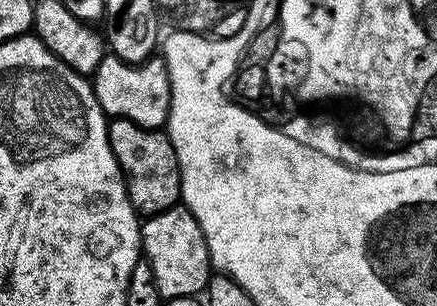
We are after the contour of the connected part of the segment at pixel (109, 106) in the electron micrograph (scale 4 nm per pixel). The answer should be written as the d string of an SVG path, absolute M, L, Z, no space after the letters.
M109 53L99 61L97 70L91 75L91 82L95 97L106 116L135 121L135 125L154 129L164 128L168 124L171 85L164 58L154 57L145 63L128 63L118 55Z

